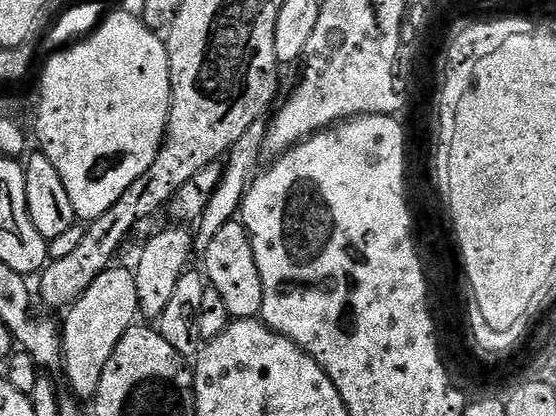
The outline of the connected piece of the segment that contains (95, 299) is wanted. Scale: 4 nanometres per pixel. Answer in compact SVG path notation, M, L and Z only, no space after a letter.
M119 264L104 270L86 288L83 296L67 307L68 314L62 321L62 337L64 340L63 373L68 373L71 393L81 400L92 400L96 397L96 389L102 380L102 368L106 368L106 360L114 356L114 348L118 348L118 340L126 336L131 326L137 325L138 284L135 273L131 269L123 270Z

